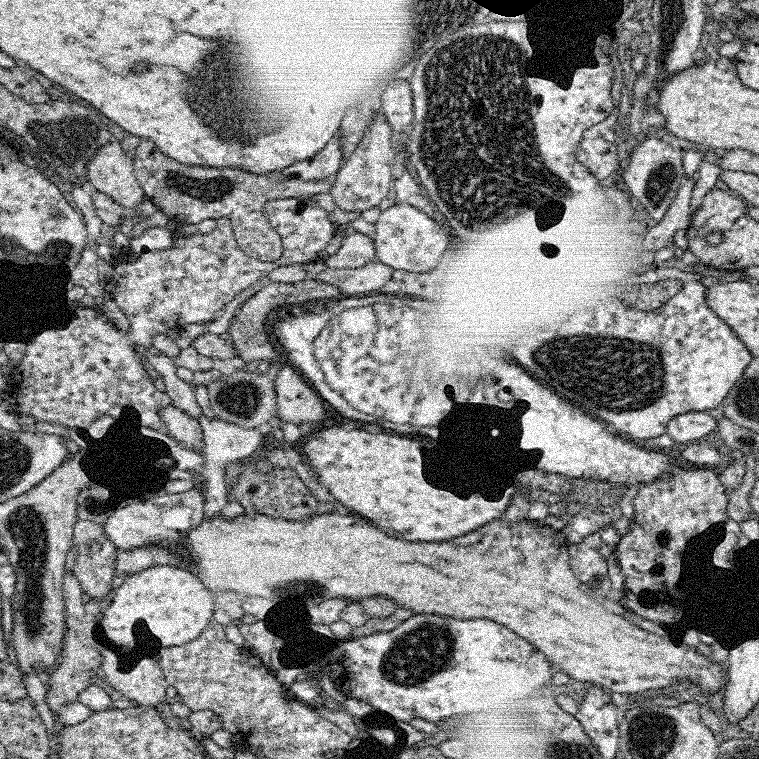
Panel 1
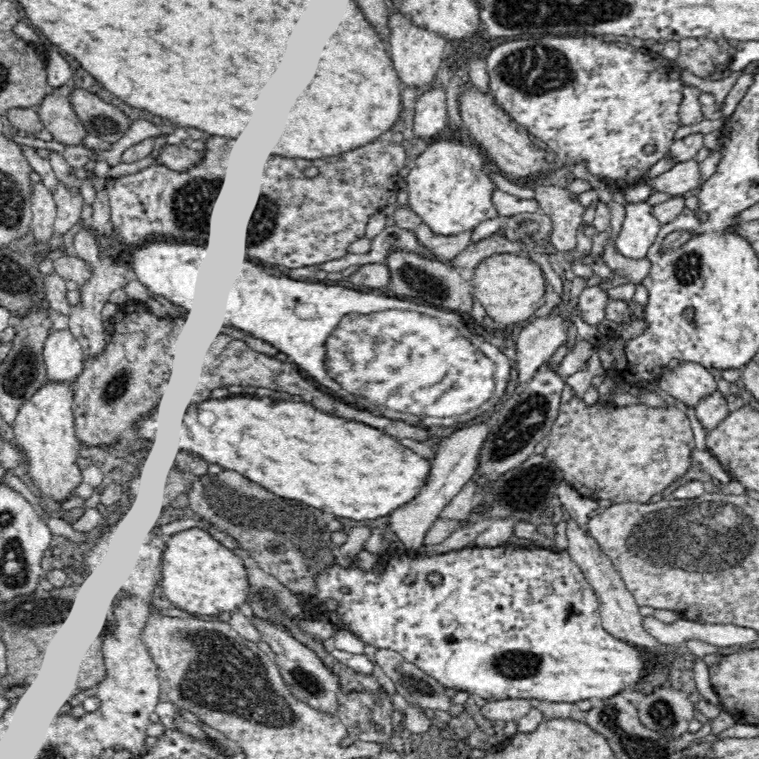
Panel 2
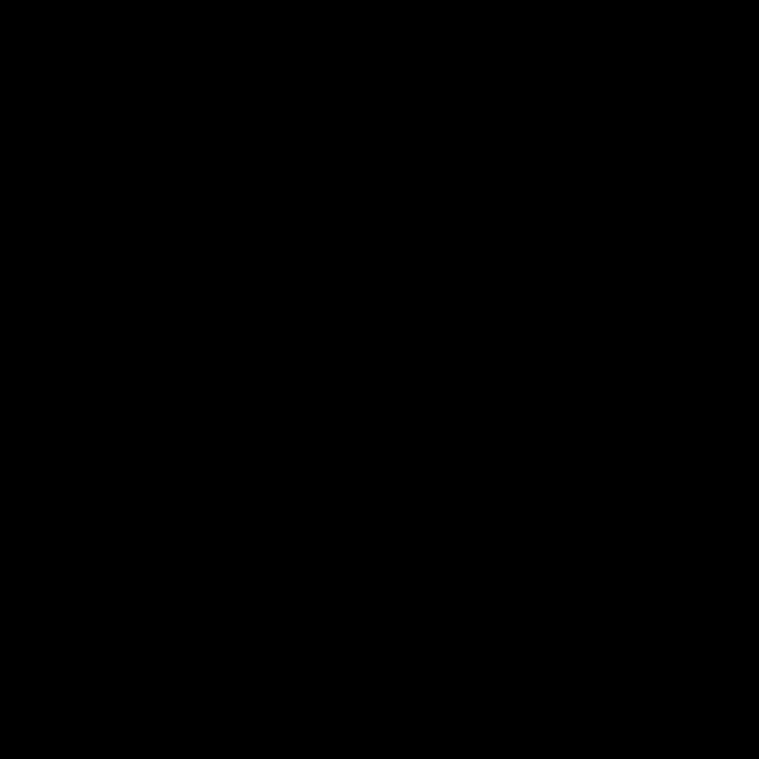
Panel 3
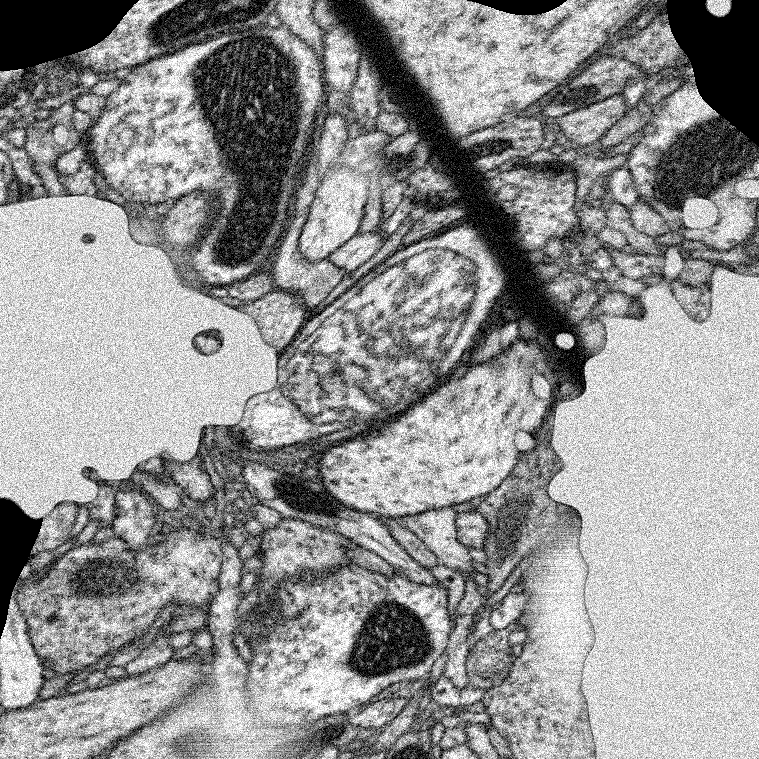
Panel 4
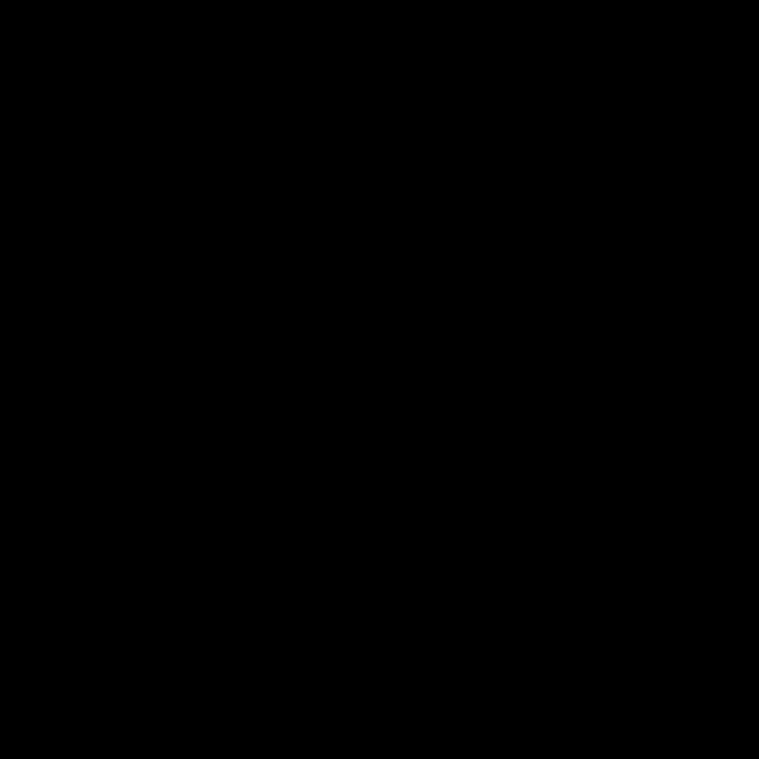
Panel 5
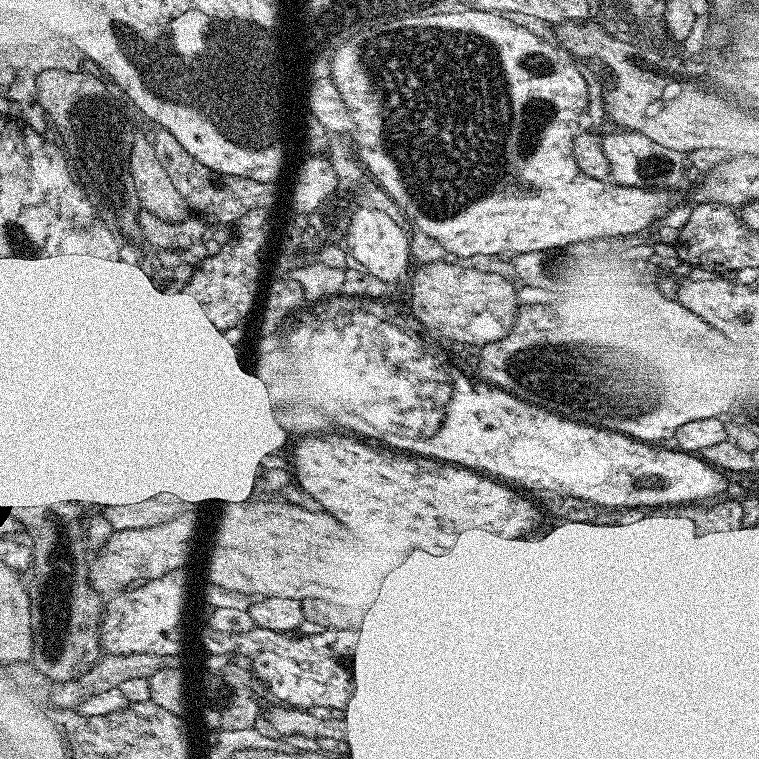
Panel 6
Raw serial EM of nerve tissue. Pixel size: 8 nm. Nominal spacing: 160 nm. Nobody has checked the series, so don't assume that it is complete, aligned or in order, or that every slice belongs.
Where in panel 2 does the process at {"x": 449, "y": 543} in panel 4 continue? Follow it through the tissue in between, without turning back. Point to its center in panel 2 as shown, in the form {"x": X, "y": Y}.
{"x": 455, "y": 463}

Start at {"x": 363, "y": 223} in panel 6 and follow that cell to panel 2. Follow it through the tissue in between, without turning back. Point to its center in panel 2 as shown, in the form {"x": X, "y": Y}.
{"x": 450, "y": 190}

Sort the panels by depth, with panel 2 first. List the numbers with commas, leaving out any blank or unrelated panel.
2, 4, 1, 6

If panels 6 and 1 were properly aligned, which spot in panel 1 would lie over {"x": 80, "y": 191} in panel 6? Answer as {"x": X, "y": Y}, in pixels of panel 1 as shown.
{"x": 50, "y": 194}

